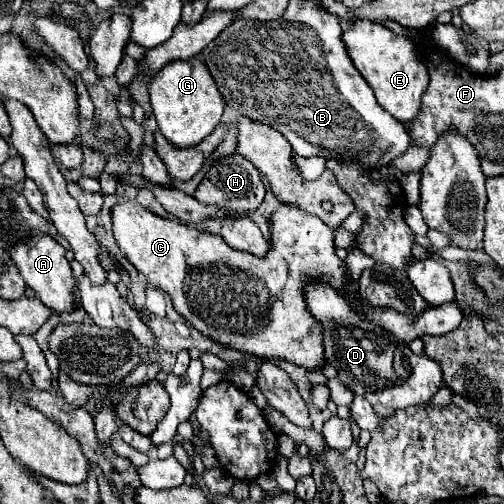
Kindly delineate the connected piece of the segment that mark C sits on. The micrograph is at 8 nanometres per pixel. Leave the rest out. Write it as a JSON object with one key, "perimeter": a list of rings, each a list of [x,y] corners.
{"perimeter":[[[120,201],[116,207],[112,207],[112,231],[118,247],[138,269],[138,273],[142,273],[150,285],[166,291],[174,309],[202,335],[242,353],[252,353],[256,357],[276,357],[314,371],[326,365],[322,327],[306,311],[302,301],[302,287],[306,281],[322,281],[348,297],[350,279],[344,261],[334,255],[334,229],[328,229],[316,215],[302,213],[290,205],[280,207],[282,209],[274,211],[270,219],[280,219],[282,225],[276,225],[276,231],[272,231],[270,251],[264,259],[228,247],[220,235],[204,233],[180,221],[158,217],[136,201]]]}

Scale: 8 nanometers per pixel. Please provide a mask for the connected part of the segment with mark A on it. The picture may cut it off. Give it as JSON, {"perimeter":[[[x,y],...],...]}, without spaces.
{"perimeter":[[[32,235],[32,239],[24,239],[24,243],[16,243],[16,247],[10,247],[12,261],[20,269],[26,285],[32,287],[36,297],[56,313],[70,313],[74,309],[76,295],[76,279],[72,277],[72,269],[64,253],[66,249],[50,235]]]}

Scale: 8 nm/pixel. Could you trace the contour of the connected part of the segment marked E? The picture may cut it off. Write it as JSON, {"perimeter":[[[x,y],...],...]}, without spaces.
{"perimeter":[[[358,19],[354,21],[344,33],[344,47],[348,51],[348,57],[360,71],[360,75],[366,79],[366,83],[372,87],[378,103],[398,121],[410,123],[418,111],[420,111],[420,97],[424,95],[428,87],[428,69],[418,55],[414,43],[406,37],[394,35],[390,29],[386,29],[380,23]]]}

